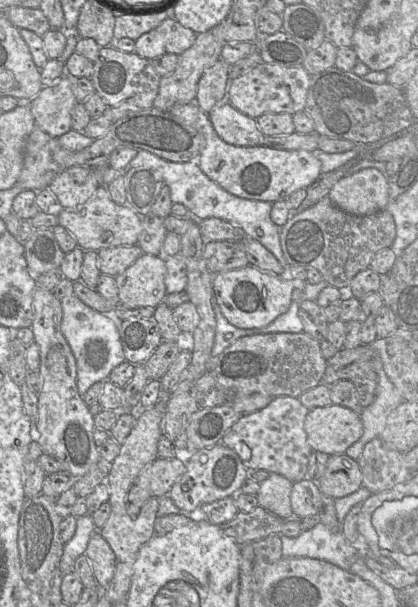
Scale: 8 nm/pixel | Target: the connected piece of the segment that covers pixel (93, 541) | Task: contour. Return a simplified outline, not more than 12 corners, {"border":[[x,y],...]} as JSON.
{"border":[[99,531],[85,555],[97,586],[105,590],[114,577],[116,556]]}

